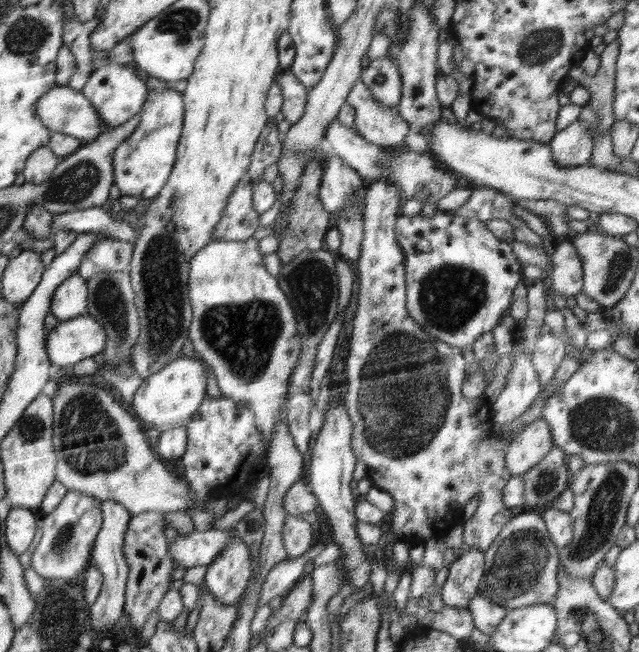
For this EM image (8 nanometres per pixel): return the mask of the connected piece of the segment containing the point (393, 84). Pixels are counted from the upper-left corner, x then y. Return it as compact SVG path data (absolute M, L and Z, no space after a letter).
M391 56L376 58L364 66L360 80L386 108L397 106L401 100L402 77L399 65Z

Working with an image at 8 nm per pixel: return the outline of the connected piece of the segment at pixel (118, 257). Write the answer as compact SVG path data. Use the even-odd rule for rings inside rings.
M124 240L114 246L102 247L99 251L82 257L78 274L84 280L104 271L126 271L133 254L132 244Z

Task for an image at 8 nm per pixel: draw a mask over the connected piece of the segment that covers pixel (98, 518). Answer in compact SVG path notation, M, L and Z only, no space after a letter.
M70 490L62 498L62 502L50 514L40 519L39 525L42 528L42 538L40 538L40 543L36 546L36 550L34 550L34 554L30 558L29 568L34 568L36 574L43 578L72 580L74 576L84 573L90 561L98 530L102 526L101 500L76 490Z

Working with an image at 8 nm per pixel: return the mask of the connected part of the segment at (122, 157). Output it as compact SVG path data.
M174 87L164 91L148 90L146 93L146 101L139 112L140 123L112 153L114 184L118 186L121 196L155 198L167 183L176 162L184 122L182 94Z

